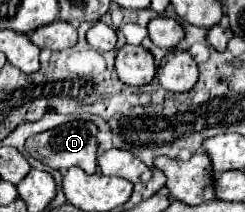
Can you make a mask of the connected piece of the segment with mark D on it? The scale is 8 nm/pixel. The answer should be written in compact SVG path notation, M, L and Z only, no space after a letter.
M75 119L75 121L69 121L69 123L63 123L55 129L49 129L49 131L43 131L39 135L33 135L27 139L25 147L27 151L39 159L41 163L45 163L47 167L53 167L53 169L69 169L69 167L81 167L85 173L95 173L97 171L97 133L99 133L99 127L93 123L93 121L81 121L81 119Z

